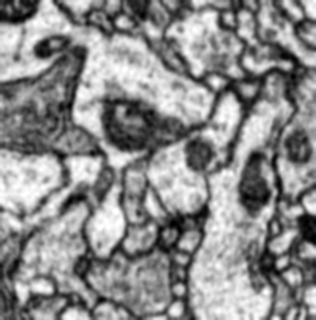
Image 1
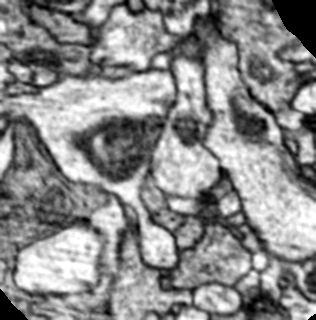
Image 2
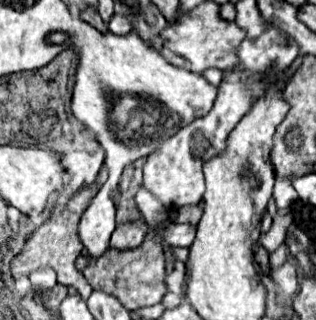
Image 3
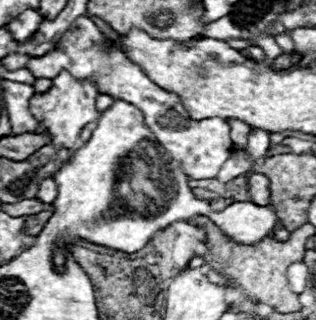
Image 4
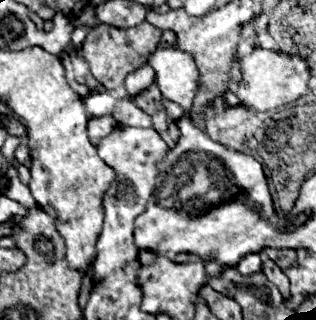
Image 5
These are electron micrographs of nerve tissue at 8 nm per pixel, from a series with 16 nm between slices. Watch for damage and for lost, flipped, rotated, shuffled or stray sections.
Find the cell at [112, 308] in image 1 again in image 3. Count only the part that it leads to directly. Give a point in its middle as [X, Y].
[107, 310]

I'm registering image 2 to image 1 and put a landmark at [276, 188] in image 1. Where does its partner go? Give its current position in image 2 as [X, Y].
[267, 112]

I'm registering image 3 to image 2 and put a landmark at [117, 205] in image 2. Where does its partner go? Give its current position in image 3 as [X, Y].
[99, 160]

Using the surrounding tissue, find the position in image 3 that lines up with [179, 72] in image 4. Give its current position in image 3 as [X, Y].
[243, 152]

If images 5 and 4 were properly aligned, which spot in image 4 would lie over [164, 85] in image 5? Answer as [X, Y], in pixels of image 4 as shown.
[243, 208]

